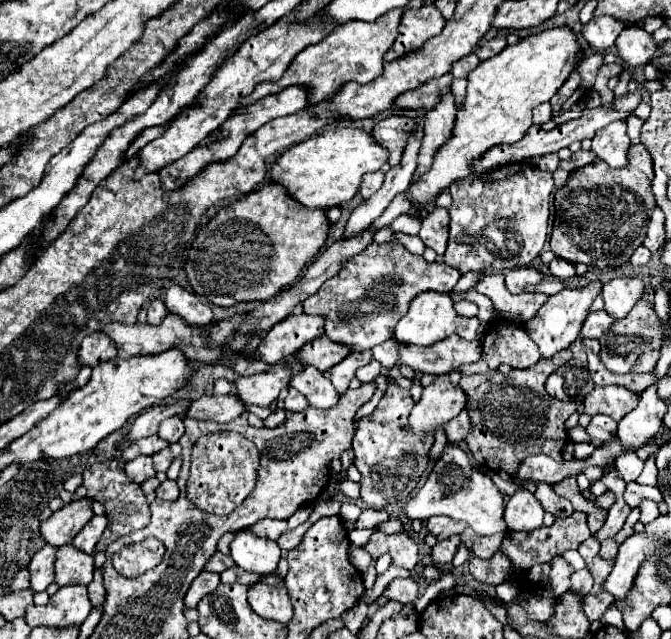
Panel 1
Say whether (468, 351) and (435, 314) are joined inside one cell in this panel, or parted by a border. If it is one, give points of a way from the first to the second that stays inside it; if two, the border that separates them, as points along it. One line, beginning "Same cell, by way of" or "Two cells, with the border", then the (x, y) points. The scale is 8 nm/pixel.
Two cells, with the border (399, 344), (428, 347), (441, 342), (452, 334), (457, 334), (463, 339), (469, 340), (469, 342), (476, 339)

